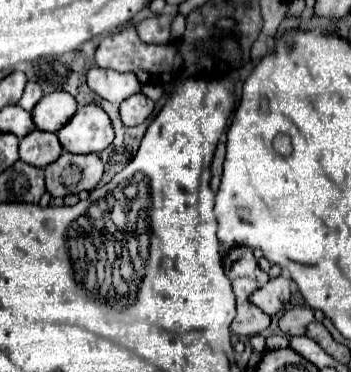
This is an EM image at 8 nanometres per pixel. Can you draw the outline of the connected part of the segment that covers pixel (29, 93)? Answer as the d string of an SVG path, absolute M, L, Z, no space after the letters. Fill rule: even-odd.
M27 82L25 92L23 92L21 100L19 100L19 106L25 108L25 110L33 110L33 106L35 106L41 98L43 98L43 90L39 88L39 84L35 84L35 82Z

